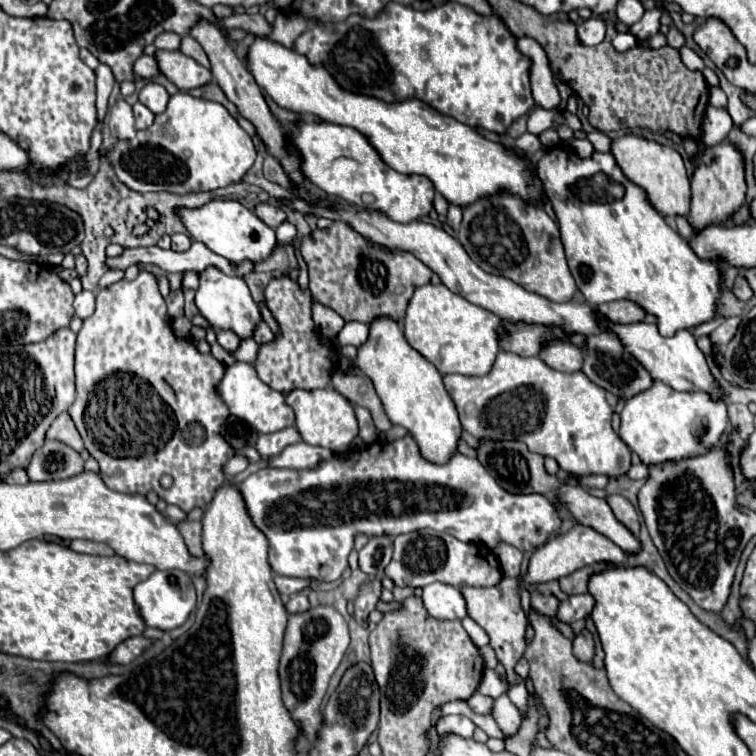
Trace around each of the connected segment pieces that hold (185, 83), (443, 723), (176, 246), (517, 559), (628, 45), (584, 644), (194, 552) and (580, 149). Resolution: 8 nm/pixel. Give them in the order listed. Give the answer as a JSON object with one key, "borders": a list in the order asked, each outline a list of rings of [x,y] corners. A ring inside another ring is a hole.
{"borders":[[[[169,50],[169,52],[155,52],[155,60],[159,64],[159,72],[171,80],[179,90],[191,90],[199,88],[203,84],[211,82],[211,70],[197,64],[193,58],[185,56],[179,50]]],[[[441,716],[435,724],[435,730],[439,736],[445,734],[457,734],[461,738],[471,738],[475,724],[465,716]]],[[[173,234],[171,236],[171,250],[183,252],[183,250],[189,250],[189,246],[191,246],[191,238],[187,234]]],[[[501,542],[501,544],[497,544],[495,554],[497,554],[499,562],[501,562],[503,574],[517,578],[519,576],[519,568],[521,568],[521,560],[523,560],[523,552],[517,550],[517,548],[513,548],[511,544]]],[[[618,33],[612,40],[612,45],[618,52],[625,52],[635,47],[637,43],[637,39],[629,33]]],[[[587,628],[581,630],[579,634],[575,634],[575,638],[573,638],[573,656],[577,656],[577,660],[581,660],[581,662],[591,662],[593,652],[595,652],[593,634]]],[[[181,520],[179,524],[179,532],[185,540],[185,546],[189,550],[191,556],[201,556],[203,550],[201,550],[201,522],[185,522]]],[[[575,138],[575,140],[571,142],[571,146],[573,146],[573,150],[575,150],[581,158],[587,158],[587,156],[593,154],[593,146],[591,146],[591,142],[589,142],[587,138]]]]}

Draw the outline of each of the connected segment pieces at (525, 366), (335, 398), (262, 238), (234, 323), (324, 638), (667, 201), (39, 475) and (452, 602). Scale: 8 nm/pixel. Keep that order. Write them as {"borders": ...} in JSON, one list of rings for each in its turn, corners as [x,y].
{"borders":[[[[503,350],[497,354],[497,360],[493,362],[489,374],[485,376],[449,374],[443,376],[443,384],[457,406],[463,430],[473,434],[475,438],[521,440],[529,446],[531,452],[555,458],[565,472],[577,476],[603,474],[609,478],[621,478],[631,468],[631,450],[611,428],[613,410],[605,400],[605,390],[597,388],[597,384],[593,384],[583,372],[575,374],[557,372],[537,356],[521,358],[519,354]]],[[[323,388],[323,390],[293,390],[287,394],[287,404],[295,412],[295,428],[299,430],[301,438],[307,444],[323,446],[333,452],[343,452],[349,448],[351,440],[359,434],[357,418],[353,412],[351,402],[339,394],[335,388]]],[[[211,200],[199,208],[177,208],[177,216],[197,242],[203,242],[209,250],[235,264],[243,260],[253,260],[257,264],[269,258],[277,244],[275,232],[237,200]]],[[[205,268],[205,271],[199,273],[199,278],[199,288],[195,292],[195,306],[199,313],[215,328],[233,330],[239,338],[251,338],[255,326],[261,320],[261,312],[259,306],[253,302],[243,278],[227,276],[217,268]]],[[[317,606],[307,612],[289,616],[279,664],[279,678],[285,708],[291,712],[293,720],[301,724],[301,732],[309,740],[317,740],[317,732],[321,728],[319,706],[327,692],[329,678],[343,660],[347,646],[349,646],[347,622],[333,606]]],[[[625,134],[617,140],[613,140],[613,148],[611,154],[615,156],[617,164],[621,166],[623,174],[635,182],[637,186],[645,188],[651,204],[657,208],[659,214],[663,216],[685,216],[689,212],[689,176],[687,176],[687,168],[685,162],[681,158],[681,154],[669,146],[645,140],[641,136],[635,134]]],[[[45,440],[45,444],[31,456],[27,464],[29,480],[63,480],[83,472],[83,458],[79,452],[57,440]]],[[[433,582],[423,588],[423,604],[433,618],[439,620],[463,620],[467,616],[465,598],[459,588],[451,584]]]]}

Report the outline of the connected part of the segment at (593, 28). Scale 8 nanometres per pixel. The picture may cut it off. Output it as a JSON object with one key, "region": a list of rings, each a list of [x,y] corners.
{"region":[[[589,18],[577,26],[577,40],[585,46],[597,46],[605,38],[605,24],[601,18]]]}

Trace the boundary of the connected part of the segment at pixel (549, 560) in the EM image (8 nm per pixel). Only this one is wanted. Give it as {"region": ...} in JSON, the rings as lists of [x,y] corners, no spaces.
{"region":[[[575,524],[567,534],[559,534],[555,538],[551,538],[549,542],[545,542],[541,548],[537,548],[529,560],[529,570],[525,580],[527,582],[549,582],[549,580],[559,580],[571,572],[575,572],[577,568],[595,564],[595,562],[615,562],[621,560],[621,564],[625,564],[627,554],[617,548],[617,544],[613,544],[607,536],[599,534],[597,530],[583,526],[583,524]]]}

